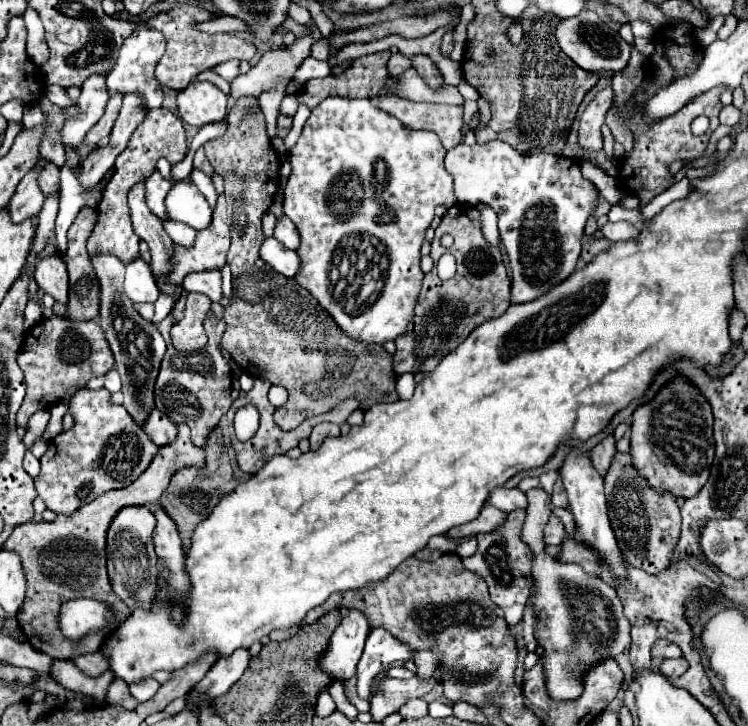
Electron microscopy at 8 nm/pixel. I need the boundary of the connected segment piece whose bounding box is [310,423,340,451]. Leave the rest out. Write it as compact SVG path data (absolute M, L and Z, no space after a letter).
M320 423L320 425L314 427L314 431L310 435L310 449L316 451L326 437L338 437L338 435L340 435L340 427L338 425L334 425L334 423Z

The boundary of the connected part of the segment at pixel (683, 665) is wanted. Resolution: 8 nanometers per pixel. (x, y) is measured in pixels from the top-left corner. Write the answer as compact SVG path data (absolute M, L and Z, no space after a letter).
M678 657L678 659L664 659L662 665L660 665L660 673L670 677L670 679L676 679L680 677L684 671L688 669L688 661L684 657Z

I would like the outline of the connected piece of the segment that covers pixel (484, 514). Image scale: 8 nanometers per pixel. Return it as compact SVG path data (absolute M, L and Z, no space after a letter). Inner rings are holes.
M484 505L482 511L480 511L480 515L478 515L474 521L450 529L450 531L446 533L446 537L448 537L448 539L456 539L456 541L466 539L466 537L474 537L474 535L478 535L478 533L492 531L494 527L498 527L498 523L502 523L502 519L506 519L506 513L504 513L504 511L498 511L498 509L492 507L492 505Z

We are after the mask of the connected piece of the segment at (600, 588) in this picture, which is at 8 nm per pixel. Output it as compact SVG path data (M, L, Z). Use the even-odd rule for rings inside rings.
M536 487L526 491L526 497L528 515L522 537L524 543L528 543L534 551L532 603L538 613L536 639L538 645L544 649L546 687L554 699L574 699L582 693L582 685L578 679L578 675L582 675L582 667L590 667L590 663L594 663L594 659L602 659L602 655L618 657L628 649L630 623L622 615L622 603L612 585L608 585L600 577L586 575L578 565L556 563L554 557L544 553L542 529L552 511L550 495L542 487Z

